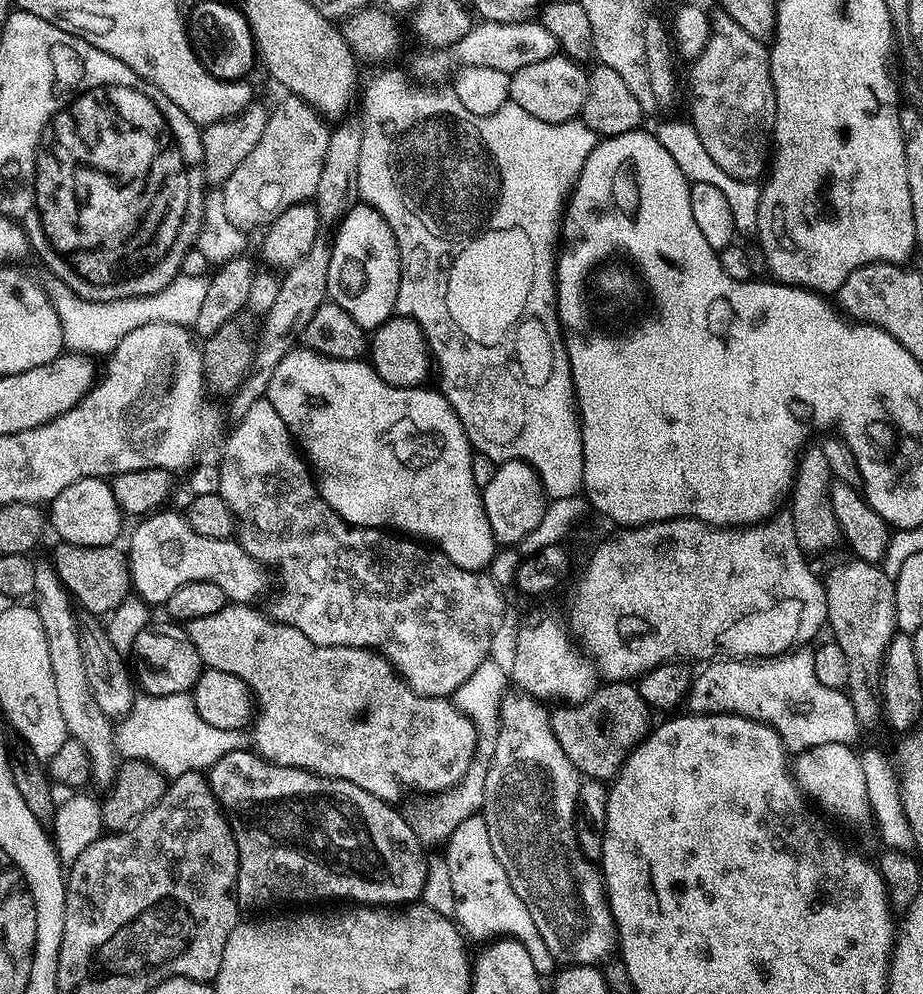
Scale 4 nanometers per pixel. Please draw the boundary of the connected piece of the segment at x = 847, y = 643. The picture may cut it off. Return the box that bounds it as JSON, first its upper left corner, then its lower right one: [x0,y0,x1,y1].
[823,558,897,712]

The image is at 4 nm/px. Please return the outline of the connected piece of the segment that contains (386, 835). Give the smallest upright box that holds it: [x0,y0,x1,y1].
[207,751,429,909]

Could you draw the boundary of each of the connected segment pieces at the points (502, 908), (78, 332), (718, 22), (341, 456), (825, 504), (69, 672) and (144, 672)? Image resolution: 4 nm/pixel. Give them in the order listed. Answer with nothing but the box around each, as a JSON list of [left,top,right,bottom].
[[442,814,558,977],[46,278,188,358],[690,11,776,181],[266,348,498,572],[790,443,842,554],[34,559,118,785],[130,622,202,696]]

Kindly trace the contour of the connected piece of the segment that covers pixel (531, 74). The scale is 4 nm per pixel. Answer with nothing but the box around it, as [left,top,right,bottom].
[509,54,589,124]

